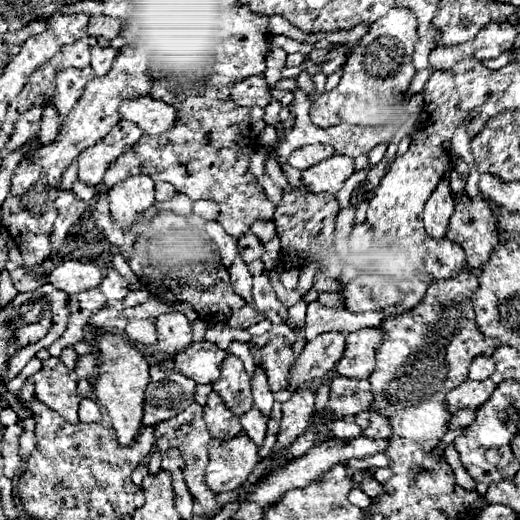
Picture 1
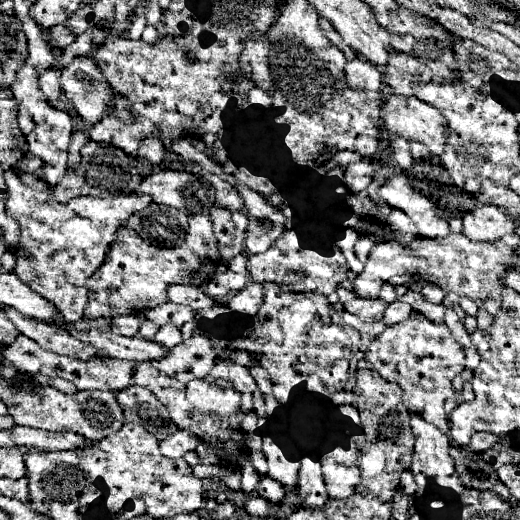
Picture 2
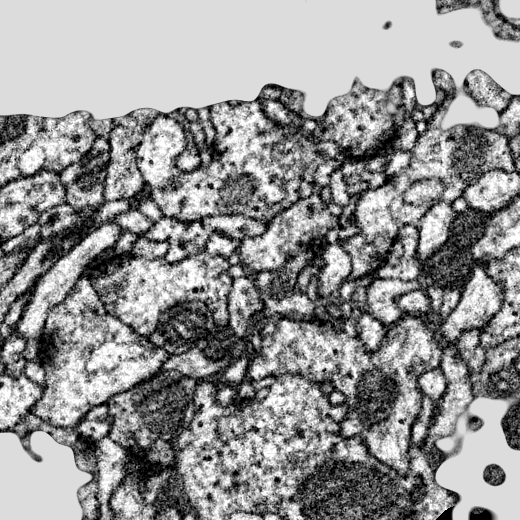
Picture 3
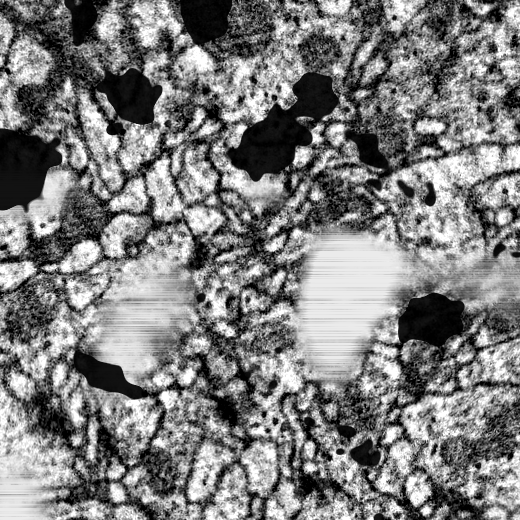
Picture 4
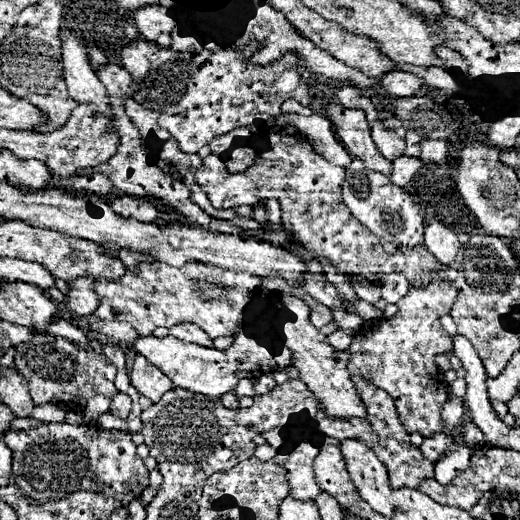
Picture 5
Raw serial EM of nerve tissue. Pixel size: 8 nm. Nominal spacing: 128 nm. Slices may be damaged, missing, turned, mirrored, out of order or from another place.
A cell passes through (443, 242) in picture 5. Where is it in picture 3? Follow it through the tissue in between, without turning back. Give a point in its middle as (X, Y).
(432, 229)

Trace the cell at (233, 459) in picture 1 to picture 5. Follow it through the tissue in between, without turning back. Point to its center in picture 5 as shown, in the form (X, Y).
(331, 477)

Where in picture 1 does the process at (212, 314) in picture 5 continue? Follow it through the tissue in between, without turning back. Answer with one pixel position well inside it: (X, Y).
(396, 209)

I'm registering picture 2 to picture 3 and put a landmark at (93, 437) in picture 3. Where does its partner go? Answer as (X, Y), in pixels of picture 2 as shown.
(34, 166)

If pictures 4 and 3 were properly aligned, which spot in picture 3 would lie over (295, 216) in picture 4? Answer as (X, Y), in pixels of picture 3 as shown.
(233, 309)

